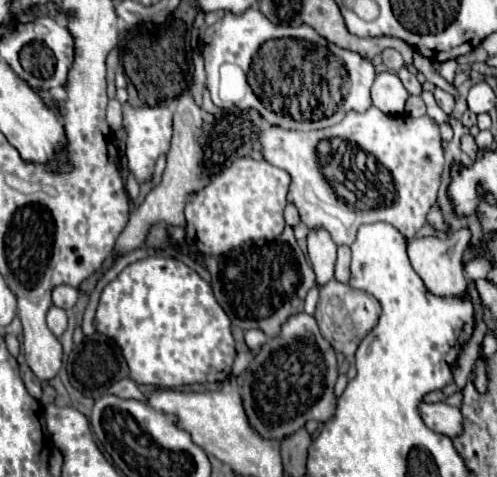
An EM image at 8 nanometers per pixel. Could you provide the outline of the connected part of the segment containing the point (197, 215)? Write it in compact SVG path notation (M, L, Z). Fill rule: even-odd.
M250 156L238 158L236 162L232 162L232 166L224 168L220 174L216 174L216 178L212 178L212 182L208 182L208 186L204 186L204 190L200 190L194 200L188 202L186 206L186 242L200 252L200 254L226 254L232 248L238 248L240 244L244 244L246 240L272 240L278 238L286 226L284 222L284 208L288 204L286 196L288 196L288 186L290 186L290 178L286 170L280 170L276 166L272 166L266 160L254 160Z

